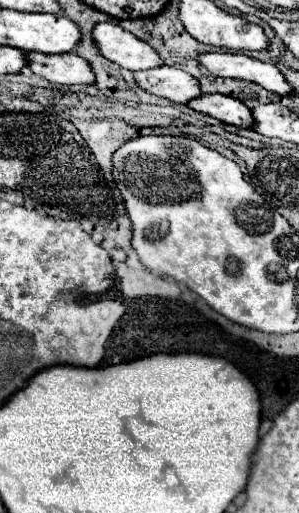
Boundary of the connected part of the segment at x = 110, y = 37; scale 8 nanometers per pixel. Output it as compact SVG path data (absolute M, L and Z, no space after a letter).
M114 23L96 25L94 41L106 59L118 63L124 69L144 71L164 65L162 59L158 59L158 53L150 49L148 43L142 43L142 39L130 35L130 31L124 31Z

